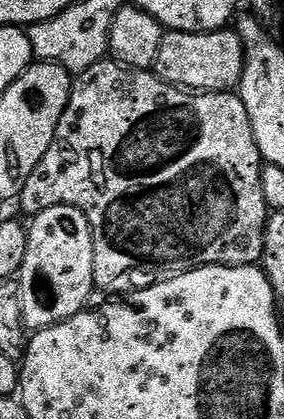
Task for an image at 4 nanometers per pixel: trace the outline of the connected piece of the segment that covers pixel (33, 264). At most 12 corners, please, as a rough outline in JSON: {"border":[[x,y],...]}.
{"border":[[80,209],[28,223],[20,309],[43,331],[91,302],[94,242]]}

